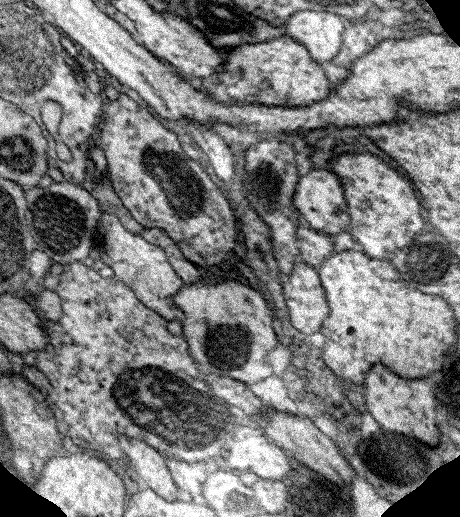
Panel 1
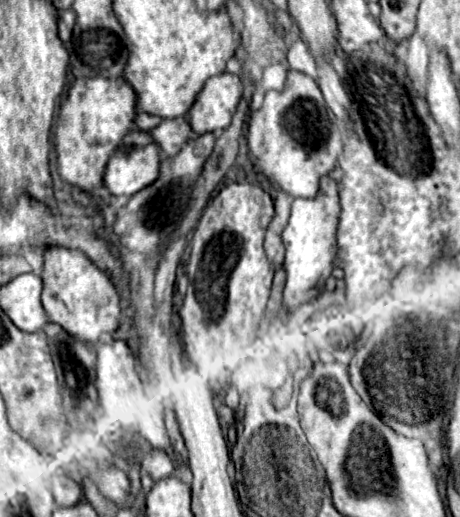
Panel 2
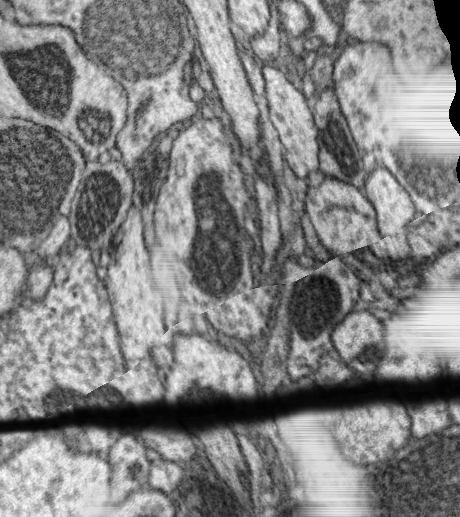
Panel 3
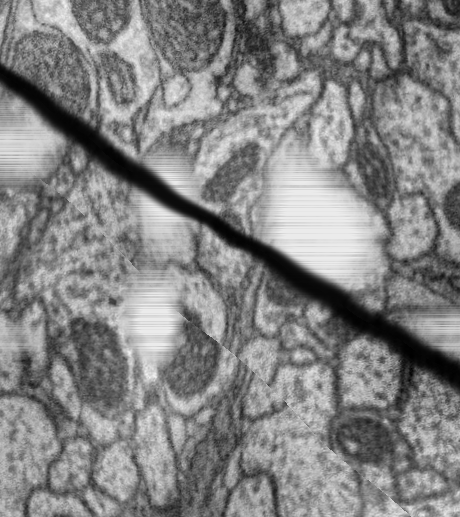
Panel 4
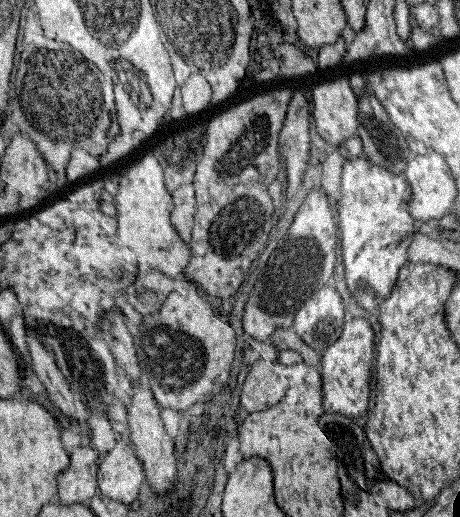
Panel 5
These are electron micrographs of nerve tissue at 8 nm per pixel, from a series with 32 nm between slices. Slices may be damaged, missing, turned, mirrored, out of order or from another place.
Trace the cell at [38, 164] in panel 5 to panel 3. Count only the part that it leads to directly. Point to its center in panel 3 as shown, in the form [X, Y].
[1, 276]

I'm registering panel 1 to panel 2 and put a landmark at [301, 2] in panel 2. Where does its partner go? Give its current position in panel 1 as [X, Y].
[304, 433]

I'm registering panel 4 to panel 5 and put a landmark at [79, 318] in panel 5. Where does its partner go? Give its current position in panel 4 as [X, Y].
[108, 319]

